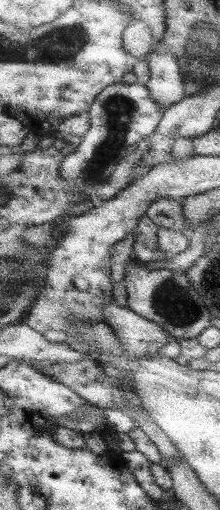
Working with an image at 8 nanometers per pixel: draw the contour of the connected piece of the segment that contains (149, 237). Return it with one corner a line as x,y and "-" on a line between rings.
146,214
140,216
139,230
134,238
135,260
146,265
154,265
156,261
166,261
168,255
158,246
159,227

